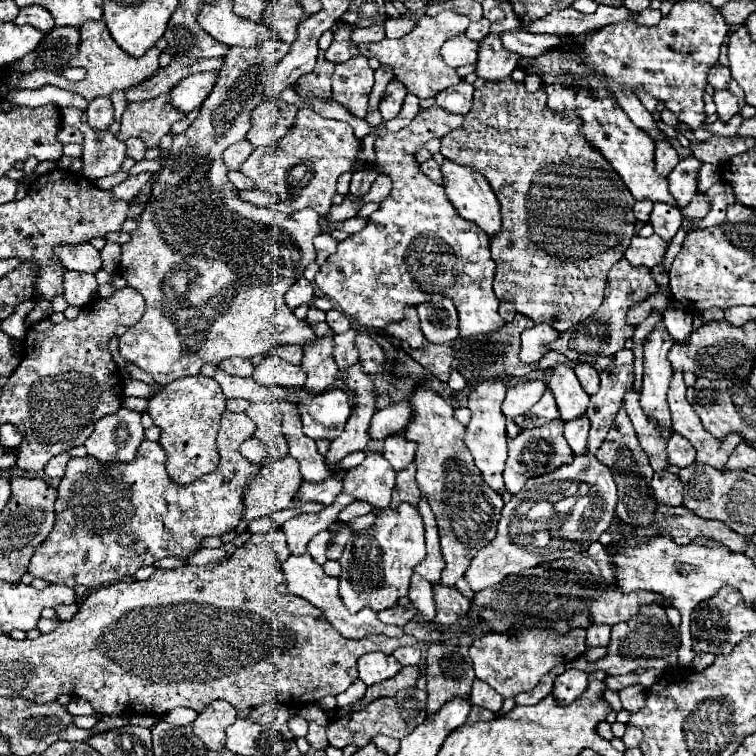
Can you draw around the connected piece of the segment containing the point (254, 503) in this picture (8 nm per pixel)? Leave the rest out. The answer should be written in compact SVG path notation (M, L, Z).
M293 456L263 464L259 476L253 478L245 490L245 518L255 520L283 508L293 508L291 502L301 482L299 462Z

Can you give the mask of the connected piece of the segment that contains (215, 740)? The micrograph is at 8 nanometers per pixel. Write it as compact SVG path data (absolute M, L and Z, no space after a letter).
M215 700L211 702L193 722L193 732L201 742L207 746L207 750L219 750L225 744L225 728L231 726L237 720L237 710L225 702Z

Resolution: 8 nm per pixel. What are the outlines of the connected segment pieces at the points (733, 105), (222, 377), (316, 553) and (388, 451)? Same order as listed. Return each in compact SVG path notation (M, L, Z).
M717 90L713 94L713 100L717 104L717 116L721 122L729 122L739 112L737 98L729 90Z
M217 370L213 378L219 382L227 398L245 398L249 402L273 402L281 396L281 390L277 388L263 388L253 378L237 378L223 370Z
M319 532L307 546L309 554L313 556L313 560L317 560L319 564L325 564L327 560L327 544L329 544L329 532Z
M389 436L385 440L383 456L389 460L389 464L391 464L391 468L395 472L401 472L401 470L405 470L413 462L415 450L417 450L415 442L405 440L403 436Z

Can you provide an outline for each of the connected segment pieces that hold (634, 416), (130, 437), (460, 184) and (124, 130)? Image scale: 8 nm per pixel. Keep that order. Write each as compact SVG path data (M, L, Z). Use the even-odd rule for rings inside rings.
M629 390L625 394L625 400L623 400L625 408L627 408L627 414L633 422L633 428L639 436L639 444L643 448L643 452L649 456L649 462L653 466L655 472L661 472L669 466L669 460L667 460L667 454L665 454L665 442L669 442L669 434L665 434L665 430L657 428L641 410L641 404L639 404L639 394L635 394L633 390Z
M121 406L117 412L95 422L95 430L87 438L85 448L89 456L101 462L129 462L143 442L143 432L141 414Z
M445 162L441 166L445 178L445 192L459 216L477 224L487 236L501 232L501 210L499 202L485 182L485 178L469 168Z
M161 94L155 100L129 104L121 118L121 130L115 136L119 140L135 136L141 138L147 148L157 148L159 140L169 134L171 126L183 118L185 114L167 104L167 94Z

